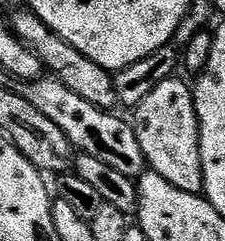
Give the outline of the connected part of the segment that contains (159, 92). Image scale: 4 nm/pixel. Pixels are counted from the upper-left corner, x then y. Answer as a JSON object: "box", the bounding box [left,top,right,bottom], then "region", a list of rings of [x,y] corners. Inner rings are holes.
{"box":[134,76,204,195],"region":[[[173,76],[162,80],[142,104],[134,107],[134,125],[138,144],[142,144],[142,156],[147,169],[158,172],[162,180],[182,188],[182,192],[203,195],[204,173],[202,172],[202,152],[200,151],[200,125],[194,90],[180,79]]]}

